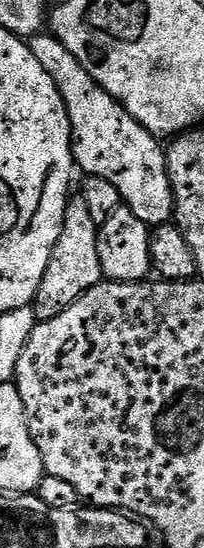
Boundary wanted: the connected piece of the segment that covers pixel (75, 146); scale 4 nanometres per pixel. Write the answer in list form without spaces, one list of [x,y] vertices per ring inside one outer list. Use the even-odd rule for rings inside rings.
[[[51,32],[37,33],[30,44],[32,54],[42,63],[46,75],[54,79],[54,87],[58,87],[62,103],[66,103],[72,128],[72,156],[79,172],[81,169],[81,174],[110,179],[118,187],[121,202],[142,223],[149,227],[169,224],[174,217],[174,206],[165,146],[104,90]]]

